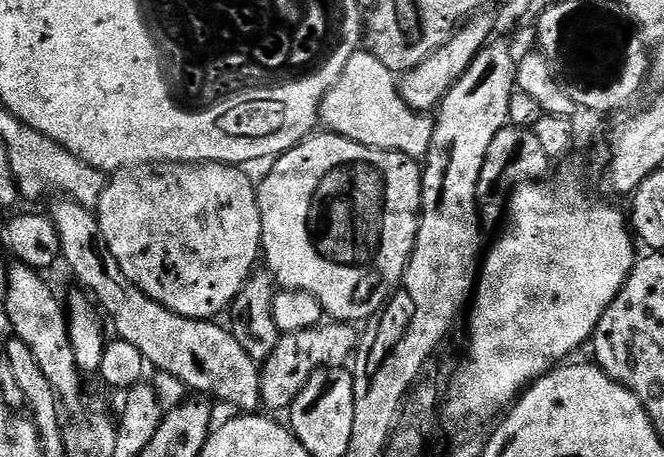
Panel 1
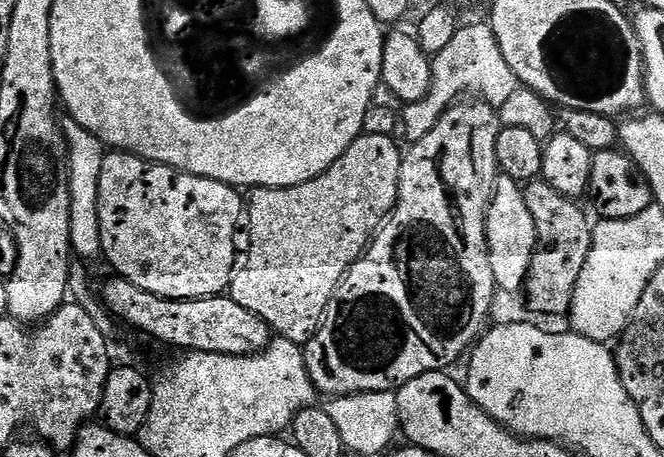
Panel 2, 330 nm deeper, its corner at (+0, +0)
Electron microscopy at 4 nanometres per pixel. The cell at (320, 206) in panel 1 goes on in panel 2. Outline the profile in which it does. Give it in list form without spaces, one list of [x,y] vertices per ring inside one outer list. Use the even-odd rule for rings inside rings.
[[[370,132],[359,136],[346,154],[318,178],[289,188],[253,188],[249,195],[252,197],[247,197],[248,257],[245,260],[243,257],[242,263],[233,268],[226,292],[238,306],[246,306],[250,314],[258,314],[276,336],[285,336],[295,344],[307,344],[320,329],[334,290],[352,263],[364,255],[376,231],[396,206],[402,148],[390,137]]]

